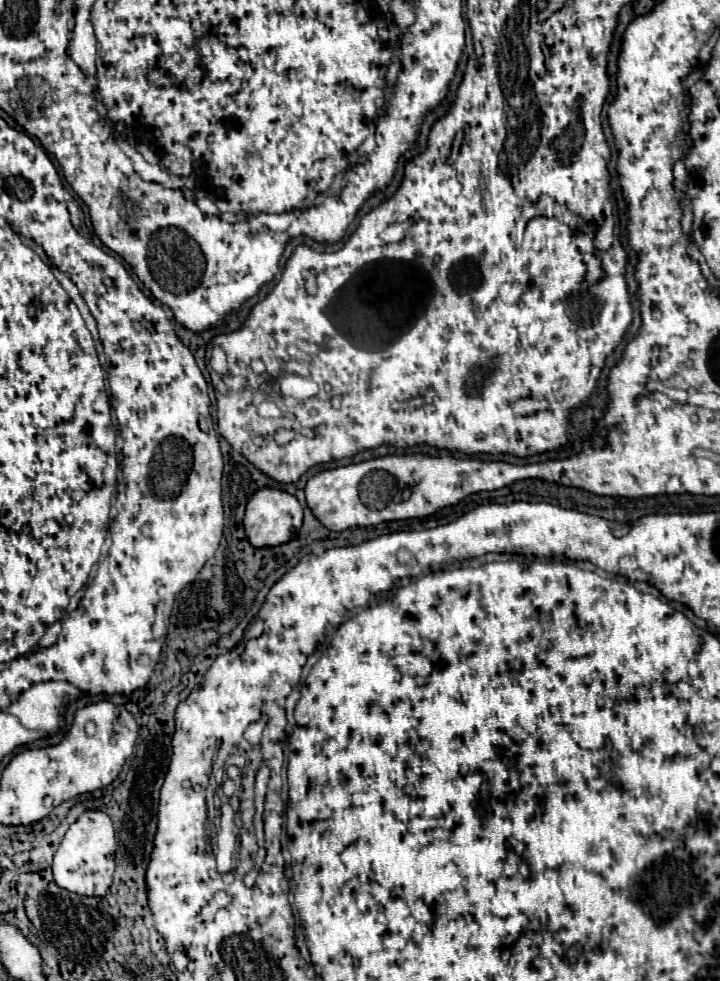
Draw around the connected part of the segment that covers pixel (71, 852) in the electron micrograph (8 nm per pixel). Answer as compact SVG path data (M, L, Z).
M84 811L84 815L80 815L78 821L68 827L54 855L52 872L58 887L88 897L106 895L114 873L114 851L116 851L116 833L110 817L102 811Z

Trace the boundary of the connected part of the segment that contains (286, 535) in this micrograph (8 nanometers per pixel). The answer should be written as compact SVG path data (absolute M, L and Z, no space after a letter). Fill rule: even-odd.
M262 487L258 489L246 505L246 515L244 515L244 529L246 537L254 547L274 547L290 541L296 537L296 533L302 527L302 505L298 499L286 491L272 489L272 487Z

